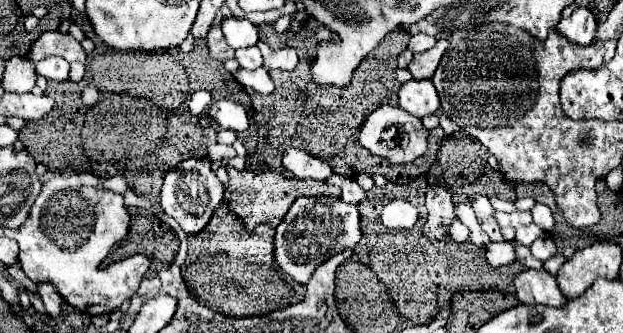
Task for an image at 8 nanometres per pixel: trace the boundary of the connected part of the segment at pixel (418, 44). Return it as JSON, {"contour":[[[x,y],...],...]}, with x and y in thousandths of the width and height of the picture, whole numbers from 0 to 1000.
{"contour":[[[663,102],[663,108],[657,114],[657,150],[660,150],[663,162],[669,162],[669,156],[682,156],[682,150],[689,150],[698,126],[701,126],[701,120],[698,120],[695,108]]]}

